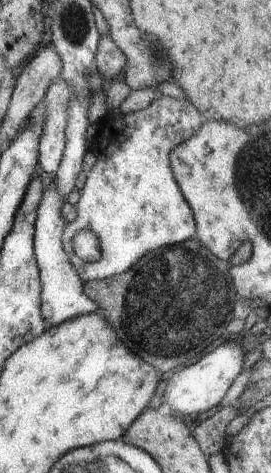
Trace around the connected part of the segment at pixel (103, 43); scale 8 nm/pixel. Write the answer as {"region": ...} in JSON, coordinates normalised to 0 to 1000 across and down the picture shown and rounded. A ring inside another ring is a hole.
{"region":[[[373,72],[365,80],[351,131],[354,148],[380,161],[380,171],[446,163],[465,144],[461,114],[402,72]]]}

